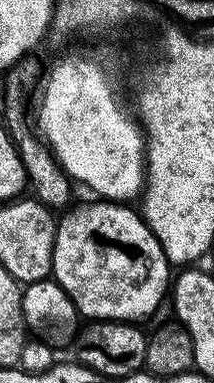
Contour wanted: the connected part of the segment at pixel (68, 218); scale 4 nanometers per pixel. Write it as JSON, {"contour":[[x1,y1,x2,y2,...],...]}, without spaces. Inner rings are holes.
{"contour":[[96,199,93,202,93,205,77,204,57,220,51,280,60,285,62,291,66,291,81,318,88,321,144,323,147,317,155,315,156,308,163,301,165,304,170,293,170,266,162,251,162,243,158,243,154,231,150,231,143,216,137,210,135,213,128,209,132,207,127,204,107,199]]}

